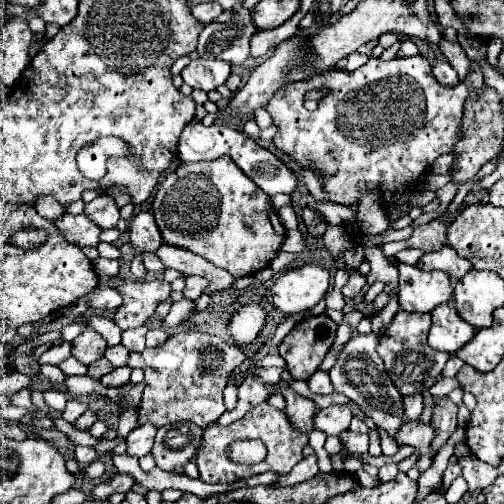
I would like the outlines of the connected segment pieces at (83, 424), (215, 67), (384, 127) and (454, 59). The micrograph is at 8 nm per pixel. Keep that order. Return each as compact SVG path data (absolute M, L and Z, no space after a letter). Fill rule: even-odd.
M88 409L84 415L80 415L80 417L76 419L74 427L76 427L76 429L80 429L80 431L84 431L84 429L92 427L92 423L94 423L94 421L98 421L98 415L96 415L94 411L90 411L90 409Z
M196 59L192 61L184 71L182 79L188 83L192 89L202 89L202 91L212 91L218 85L222 85L228 75L230 75L230 63L216 61L216 59Z
M422 55L392 61L380 61L370 57L368 63L358 67L356 71L336 69L328 75L314 75L300 83L288 83L284 91L276 91L276 95L272 95L266 111L272 117L272 125L278 127L278 133L272 139L276 149L290 155L300 167L314 169L320 177L324 177L322 191L328 195L328 201L346 207L358 203L362 191L356 185L358 181L366 181L366 189L382 197L388 223L392 223L408 215L410 193L418 189L422 177L430 171L436 157L452 153L452 143L456 143L456 135L460 135L464 101L482 85L484 77L476 63L472 65L468 81L456 87L442 87L434 79L428 59ZM318 87L330 87L332 93L318 103L316 111L306 111L304 93L308 89Z
M442 35L440 39L440 53L444 55L444 59L456 69L458 77L464 81L468 77L468 71L470 71L470 59L464 55L464 49L460 47L458 41L450 41Z

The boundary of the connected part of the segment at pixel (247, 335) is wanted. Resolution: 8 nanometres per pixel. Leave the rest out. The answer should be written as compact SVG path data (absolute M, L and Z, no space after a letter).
M244 305L240 307L228 323L232 339L240 347L248 347L256 341L258 333L266 325L266 311L260 305Z

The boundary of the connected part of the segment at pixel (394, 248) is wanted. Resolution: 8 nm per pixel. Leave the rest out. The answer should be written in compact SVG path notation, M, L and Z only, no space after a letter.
M456 213L452 215L442 215L430 223L424 223L420 227L414 229L414 233L406 239L406 241L398 241L398 243L386 243L382 245L382 253L386 259L394 257L398 251L402 249L420 249L420 251L436 251L440 245L444 247L448 241L446 241L446 231L448 231L448 225L452 223L452 219L456 217Z

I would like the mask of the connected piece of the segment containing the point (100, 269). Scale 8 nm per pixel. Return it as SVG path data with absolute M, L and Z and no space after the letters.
M98 257L96 261L92 261L92 265L94 265L94 271L96 271L98 275L112 275L112 277L118 275L118 261Z

